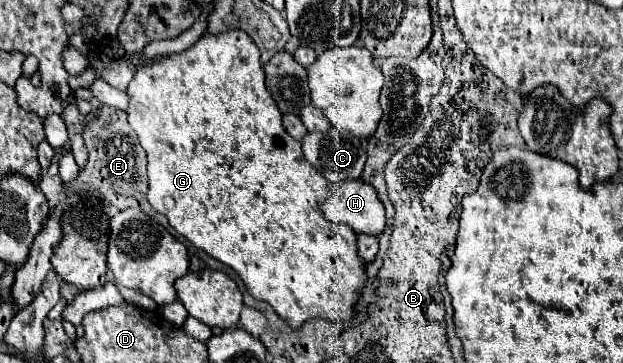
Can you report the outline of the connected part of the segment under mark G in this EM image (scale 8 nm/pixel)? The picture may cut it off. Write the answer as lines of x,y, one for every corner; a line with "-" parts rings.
229,29
229,31
219,33
219,35
205,33
197,39
195,45
191,45
183,53
169,53
169,55
163,55
149,65
139,65
135,75
133,75
133,81
127,87
127,95
129,95
127,119
129,119
129,125
133,127
133,131
137,133
141,147
147,151
147,161
149,161
147,163
147,177
149,177
147,199
157,213
161,213
169,219
171,227
177,233
187,237
195,247
203,249
213,259
231,267
243,279
243,283
247,285
247,291
255,299
263,299
263,301
271,303
273,309
291,327
299,327
303,321
307,321
311,317
323,317
323,319
329,319
329,321
347,321
347,319
353,317
353,305
357,301
357,291
367,281
363,265
361,265
359,255
357,255
357,245
355,245
357,235
347,225
327,221
327,217
323,217
323,213
319,209
319,203
327,199
327,193
335,185
329,185
313,169
313,165
303,155
301,143
285,133
283,123
281,123
281,111
277,109
273,97
269,95
269,91
265,87
265,73
263,73
263,65
259,61
259,49
245,31

